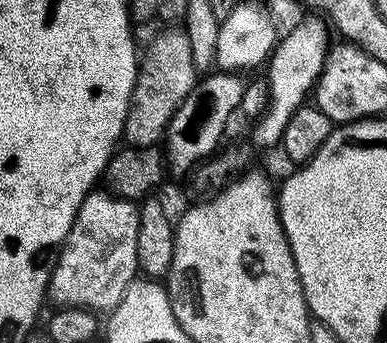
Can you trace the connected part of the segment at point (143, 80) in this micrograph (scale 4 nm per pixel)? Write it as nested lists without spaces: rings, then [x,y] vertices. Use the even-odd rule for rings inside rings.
[[[176,26],[166,28],[165,32],[158,33],[149,42],[148,49],[145,52],[143,49],[138,60],[136,85],[122,137],[125,145],[134,148],[150,148],[164,140],[167,124],[198,81],[198,71],[186,32],[179,27],[176,29]]]

